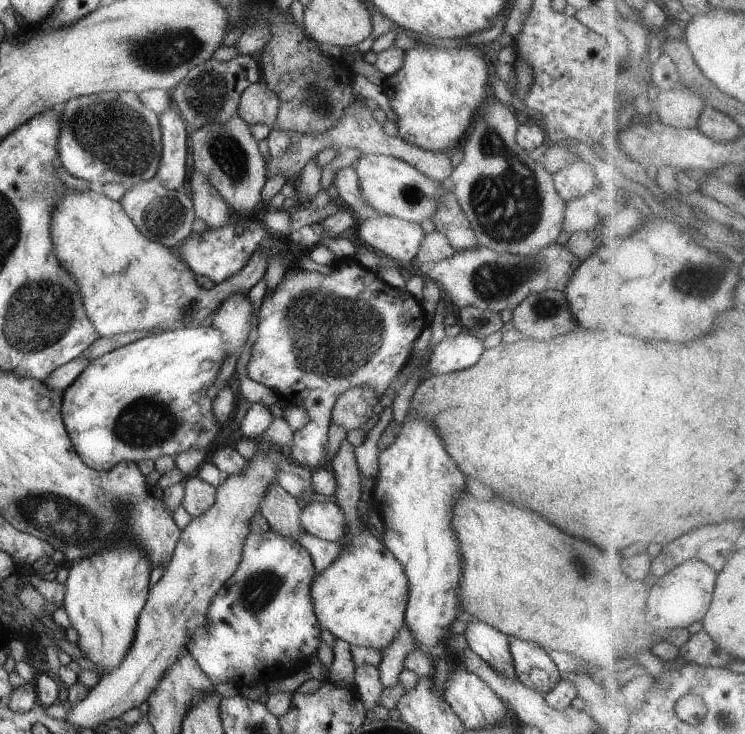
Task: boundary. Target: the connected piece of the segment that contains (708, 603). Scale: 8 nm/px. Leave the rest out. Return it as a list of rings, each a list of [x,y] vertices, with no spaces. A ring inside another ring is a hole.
[[[691,560],[654,582],[649,600],[649,623],[660,629],[687,629],[698,620],[704,622],[710,612],[718,588],[719,572],[710,564]]]

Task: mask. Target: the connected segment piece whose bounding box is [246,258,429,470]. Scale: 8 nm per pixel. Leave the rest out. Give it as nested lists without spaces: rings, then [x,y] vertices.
[[[355,258],[344,259],[342,261],[335,260],[332,264],[331,272],[323,274],[319,271],[308,271],[299,269],[298,267],[286,268],[281,282],[272,291],[267,291],[262,300],[260,311],[258,312],[256,341],[250,348],[250,358],[246,364],[246,374],[254,380],[260,382],[268,388],[276,392],[281,399],[283,398],[288,404],[301,406],[308,412],[310,421],[300,430],[293,432],[293,442],[290,449],[289,457],[295,463],[308,467],[313,470],[318,467],[320,460],[326,456],[326,444],[328,444],[329,424],[332,419],[333,405],[337,398],[345,393],[349,388],[359,387],[360,385],[368,385],[373,388],[377,394],[377,400],[383,395],[383,392],[388,392],[389,384],[395,379],[396,373],[405,365],[409,363],[415,348],[414,341],[421,336],[422,329],[429,322],[422,305],[405,289],[398,289],[386,283],[378,274],[364,268]]]

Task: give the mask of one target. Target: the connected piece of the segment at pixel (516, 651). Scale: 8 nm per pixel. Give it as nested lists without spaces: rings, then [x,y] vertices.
[[[515,637],[510,638],[509,649],[517,678],[529,689],[545,695],[562,679],[558,667],[540,645]]]

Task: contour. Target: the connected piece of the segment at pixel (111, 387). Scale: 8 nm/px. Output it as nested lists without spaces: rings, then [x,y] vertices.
[[[207,323],[195,327],[176,328],[172,331],[164,331],[163,333],[152,333],[127,345],[118,347],[113,351],[107,352],[98,358],[92,359],[87,364],[87,367],[74,379],[74,382],[72,382],[66,390],[63,390],[62,395],[62,420],[78,456],[84,461],[84,464],[87,464],[90,468],[105,470],[111,469],[115,464],[122,461],[137,463],[140,462],[140,460],[146,460],[148,458],[155,461],[156,458],[160,458],[160,456],[164,455],[176,458],[178,454],[184,452],[184,450],[188,450],[190,447],[210,448],[212,442],[216,441],[222,429],[225,428],[225,426],[216,426],[216,418],[212,412],[212,403],[216,394],[218,394],[218,390],[224,386],[224,384],[216,381],[216,376],[218,376],[218,370],[220,370],[220,366],[222,366],[225,358],[225,342],[221,332]]]

